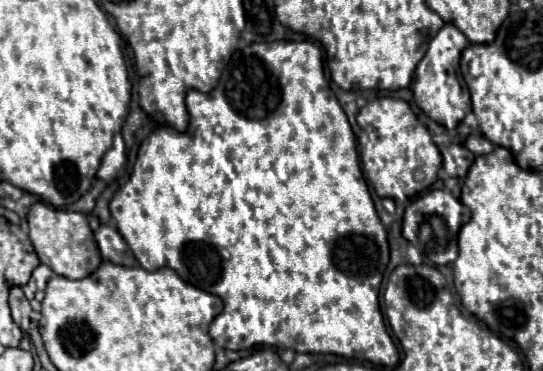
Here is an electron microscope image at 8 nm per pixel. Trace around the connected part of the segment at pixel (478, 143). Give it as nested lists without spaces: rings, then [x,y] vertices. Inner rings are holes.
[[[470,135],[464,143],[474,155],[488,155],[494,151],[494,145],[484,135]]]

